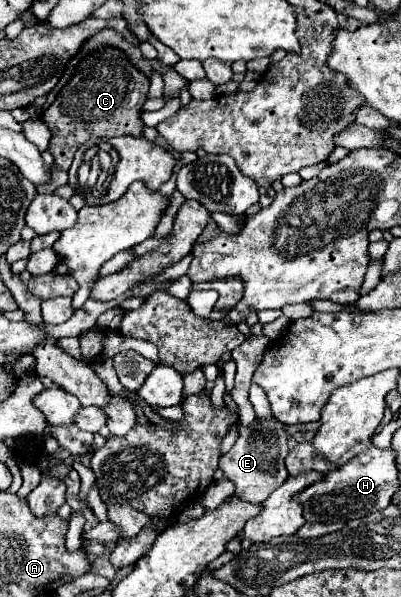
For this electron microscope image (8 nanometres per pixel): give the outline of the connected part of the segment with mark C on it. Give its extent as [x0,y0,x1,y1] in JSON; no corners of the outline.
[41,48,149,170]

